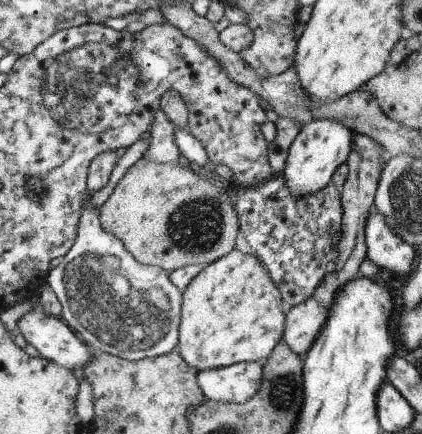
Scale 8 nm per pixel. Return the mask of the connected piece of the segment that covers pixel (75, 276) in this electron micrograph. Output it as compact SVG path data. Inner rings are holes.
M90 197L83 206L82 218L74 246L62 262L52 269L46 283L54 290L62 305L61 319L92 348L117 357L137 361L172 352L179 342L181 304L183 293L170 282L169 271L154 265L140 264L112 234L107 233L100 223L99 210L92 208Z

